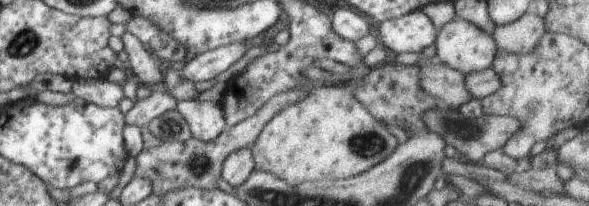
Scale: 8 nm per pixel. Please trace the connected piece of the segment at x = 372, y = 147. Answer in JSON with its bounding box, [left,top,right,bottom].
[250,83,398,186]

